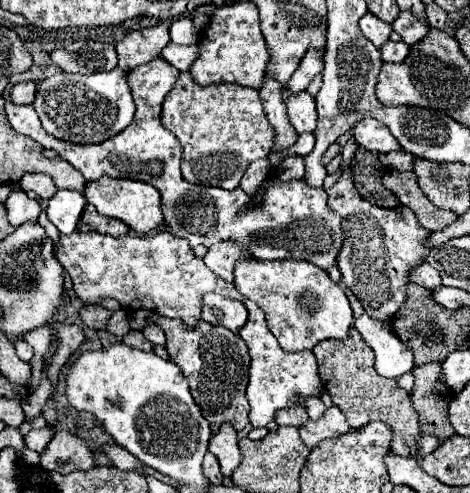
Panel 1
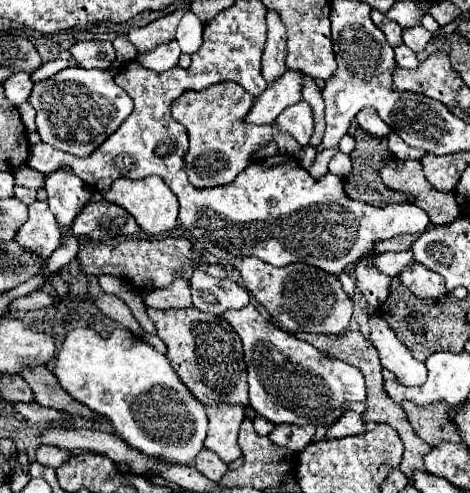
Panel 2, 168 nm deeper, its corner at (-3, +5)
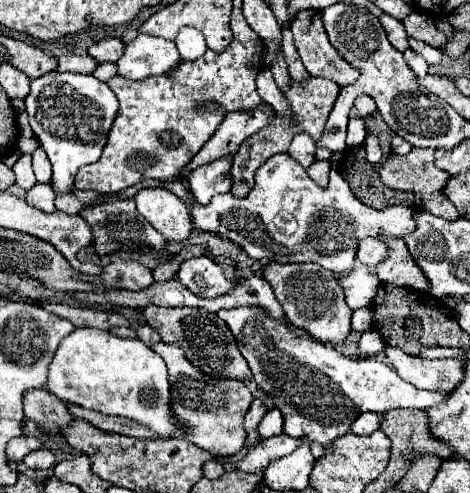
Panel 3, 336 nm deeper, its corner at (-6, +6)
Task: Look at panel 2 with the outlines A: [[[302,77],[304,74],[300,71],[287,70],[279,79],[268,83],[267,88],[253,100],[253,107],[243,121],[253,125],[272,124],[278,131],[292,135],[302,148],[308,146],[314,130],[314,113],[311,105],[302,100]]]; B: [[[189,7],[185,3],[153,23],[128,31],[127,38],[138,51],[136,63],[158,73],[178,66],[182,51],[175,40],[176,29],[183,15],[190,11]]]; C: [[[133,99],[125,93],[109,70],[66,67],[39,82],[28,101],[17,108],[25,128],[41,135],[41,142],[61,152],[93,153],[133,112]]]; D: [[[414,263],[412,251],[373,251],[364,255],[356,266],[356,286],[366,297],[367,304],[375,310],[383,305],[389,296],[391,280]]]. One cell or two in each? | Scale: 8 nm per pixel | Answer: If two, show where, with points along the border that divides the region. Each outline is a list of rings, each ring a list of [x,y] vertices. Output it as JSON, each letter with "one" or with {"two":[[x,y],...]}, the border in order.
{"A":{"two":[[301,100],[287,106],[274,119],[272,124]]},"B":{"two":[[174,40],[158,44],[150,50],[138,52]]},"C":{"two":[[28,101],[36,112],[34,117],[36,130]]},"D":{"two":[[370,253],[368,262],[381,272],[392,277]]}}

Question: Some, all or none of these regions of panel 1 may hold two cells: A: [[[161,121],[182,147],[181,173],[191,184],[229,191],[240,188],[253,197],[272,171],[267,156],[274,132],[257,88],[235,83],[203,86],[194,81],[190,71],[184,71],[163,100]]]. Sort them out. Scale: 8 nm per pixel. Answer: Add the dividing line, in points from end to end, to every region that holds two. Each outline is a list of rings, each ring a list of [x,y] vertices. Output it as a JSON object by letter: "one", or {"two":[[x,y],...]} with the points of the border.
{"A":{"two":[[266,158],[256,159],[245,170],[240,178],[239,187]]}}

